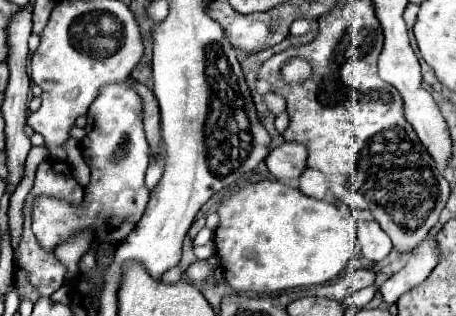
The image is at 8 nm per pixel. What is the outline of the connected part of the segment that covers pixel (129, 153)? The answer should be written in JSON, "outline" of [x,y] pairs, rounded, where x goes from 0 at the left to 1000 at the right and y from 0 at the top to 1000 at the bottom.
{"outline":[[[270,253],[257,266],[230,266],[217,304],[195,335],[191,354],[191,430],[178,449],[182,500],[200,532],[200,576],[186,595],[186,627],[173,652],[156,652],[138,633],[112,633],[86,620],[72,658],[72,734],[99,785],[121,785],[125,772],[156,753],[169,728],[204,715],[224,734],[208,741],[208,791],[257,778],[296,722],[314,665],[327,639],[327,601],[314,576],[318,538],[327,525],[327,462],[314,418],[314,316],[296,291],[292,253]]]}

